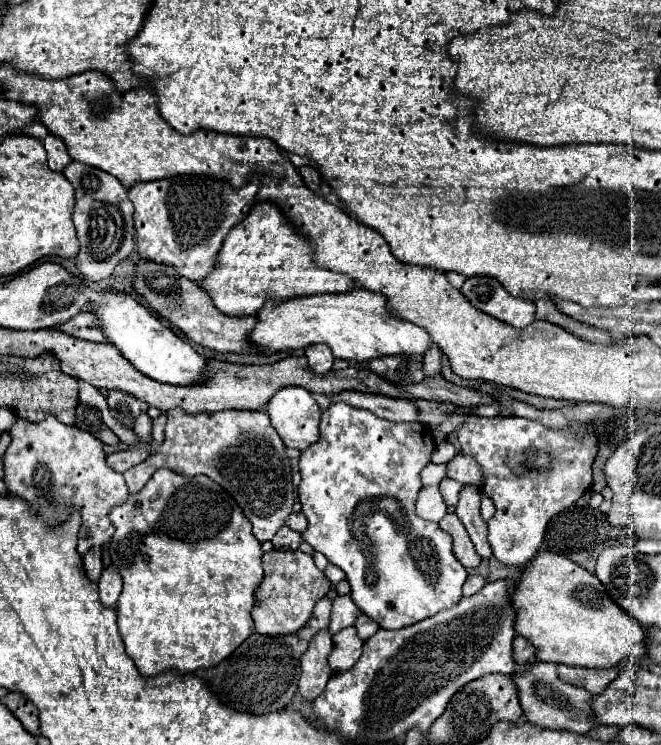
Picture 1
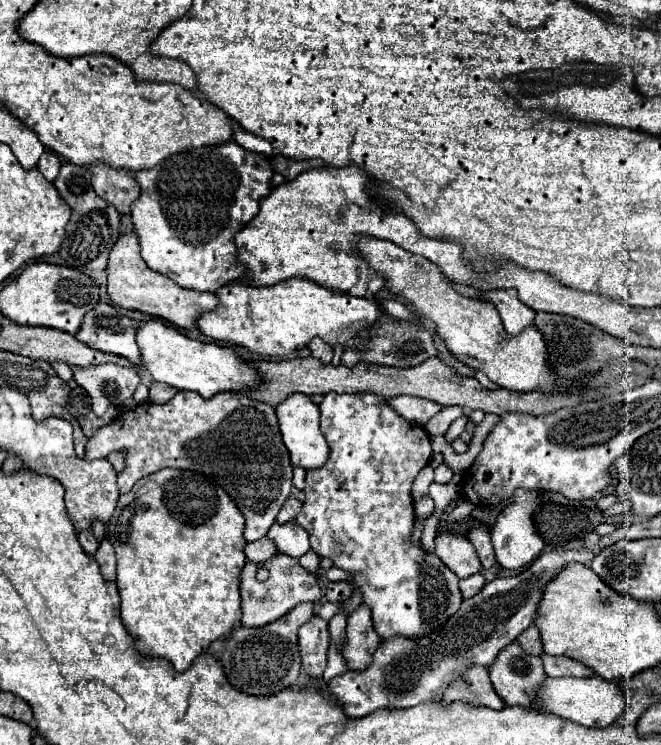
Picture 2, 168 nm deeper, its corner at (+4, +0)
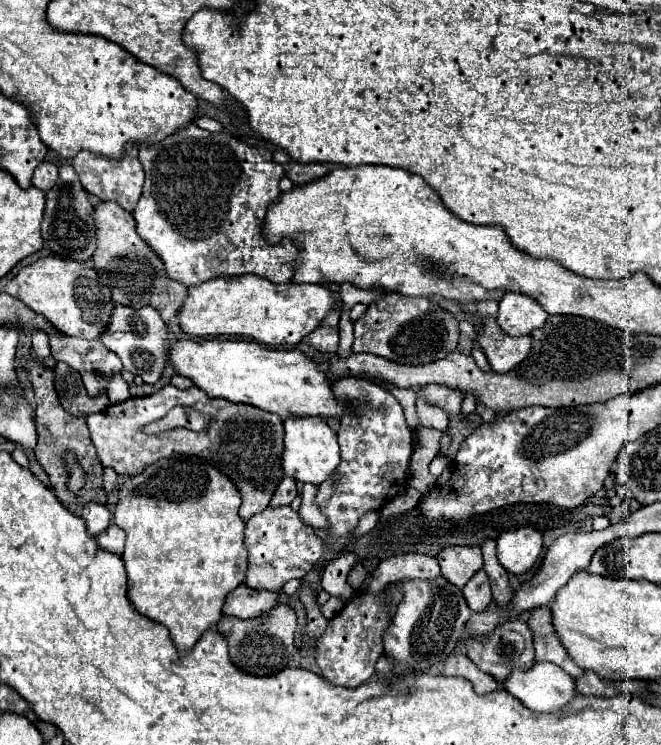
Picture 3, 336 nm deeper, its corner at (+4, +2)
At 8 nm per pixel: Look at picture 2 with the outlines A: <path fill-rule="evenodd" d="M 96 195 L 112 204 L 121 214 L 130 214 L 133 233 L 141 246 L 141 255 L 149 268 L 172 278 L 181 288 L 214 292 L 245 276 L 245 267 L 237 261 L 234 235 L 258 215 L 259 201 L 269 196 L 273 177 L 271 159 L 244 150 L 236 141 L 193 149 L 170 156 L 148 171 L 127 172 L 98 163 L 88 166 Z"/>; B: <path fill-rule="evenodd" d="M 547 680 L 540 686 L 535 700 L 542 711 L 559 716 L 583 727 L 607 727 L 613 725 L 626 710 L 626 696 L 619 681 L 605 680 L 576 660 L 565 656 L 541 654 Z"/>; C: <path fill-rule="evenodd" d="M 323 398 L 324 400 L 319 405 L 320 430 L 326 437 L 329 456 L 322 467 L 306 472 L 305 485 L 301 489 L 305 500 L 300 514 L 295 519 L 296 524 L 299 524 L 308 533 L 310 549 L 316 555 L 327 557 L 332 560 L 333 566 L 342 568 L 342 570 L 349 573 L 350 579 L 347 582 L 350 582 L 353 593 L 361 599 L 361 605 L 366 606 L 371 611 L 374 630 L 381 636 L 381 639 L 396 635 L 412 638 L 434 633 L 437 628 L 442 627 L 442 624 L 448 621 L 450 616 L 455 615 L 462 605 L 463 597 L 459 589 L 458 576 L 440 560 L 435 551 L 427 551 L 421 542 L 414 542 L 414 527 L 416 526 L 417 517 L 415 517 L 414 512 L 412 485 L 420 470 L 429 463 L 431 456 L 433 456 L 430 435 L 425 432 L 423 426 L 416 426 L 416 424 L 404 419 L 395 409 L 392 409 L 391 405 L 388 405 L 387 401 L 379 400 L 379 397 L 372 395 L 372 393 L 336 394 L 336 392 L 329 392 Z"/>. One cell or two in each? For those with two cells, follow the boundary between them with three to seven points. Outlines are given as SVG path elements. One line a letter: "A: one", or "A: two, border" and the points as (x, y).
A: two, border (135, 173), (134, 178), (139, 188), (139, 193), (131, 203), (129, 213)
B: two, border (594, 675), (587, 677), (547, 677)
C: one

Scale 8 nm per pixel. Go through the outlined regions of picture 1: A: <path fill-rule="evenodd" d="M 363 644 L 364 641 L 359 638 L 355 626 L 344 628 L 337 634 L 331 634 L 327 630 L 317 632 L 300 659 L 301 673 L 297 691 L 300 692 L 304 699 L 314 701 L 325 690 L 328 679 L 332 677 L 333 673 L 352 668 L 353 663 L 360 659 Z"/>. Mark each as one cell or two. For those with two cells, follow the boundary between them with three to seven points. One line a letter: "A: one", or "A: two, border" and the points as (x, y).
A: two, border (333, 634), (331, 636), (331, 649), (326, 659), (329, 668), (333, 672)

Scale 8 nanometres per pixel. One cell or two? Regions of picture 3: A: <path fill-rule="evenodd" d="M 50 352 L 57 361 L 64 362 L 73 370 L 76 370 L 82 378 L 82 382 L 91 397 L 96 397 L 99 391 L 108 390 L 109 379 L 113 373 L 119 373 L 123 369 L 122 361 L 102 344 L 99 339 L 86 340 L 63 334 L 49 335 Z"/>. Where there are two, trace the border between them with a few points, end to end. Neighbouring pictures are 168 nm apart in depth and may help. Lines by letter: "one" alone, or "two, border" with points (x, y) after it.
A: one

